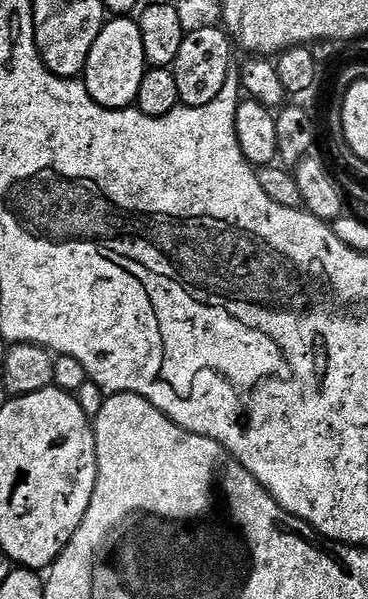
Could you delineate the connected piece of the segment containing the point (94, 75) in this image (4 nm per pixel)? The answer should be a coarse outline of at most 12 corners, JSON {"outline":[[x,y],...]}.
{"outline":[[138,20],[106,22],[83,72],[90,100],[137,102],[146,70]]}

